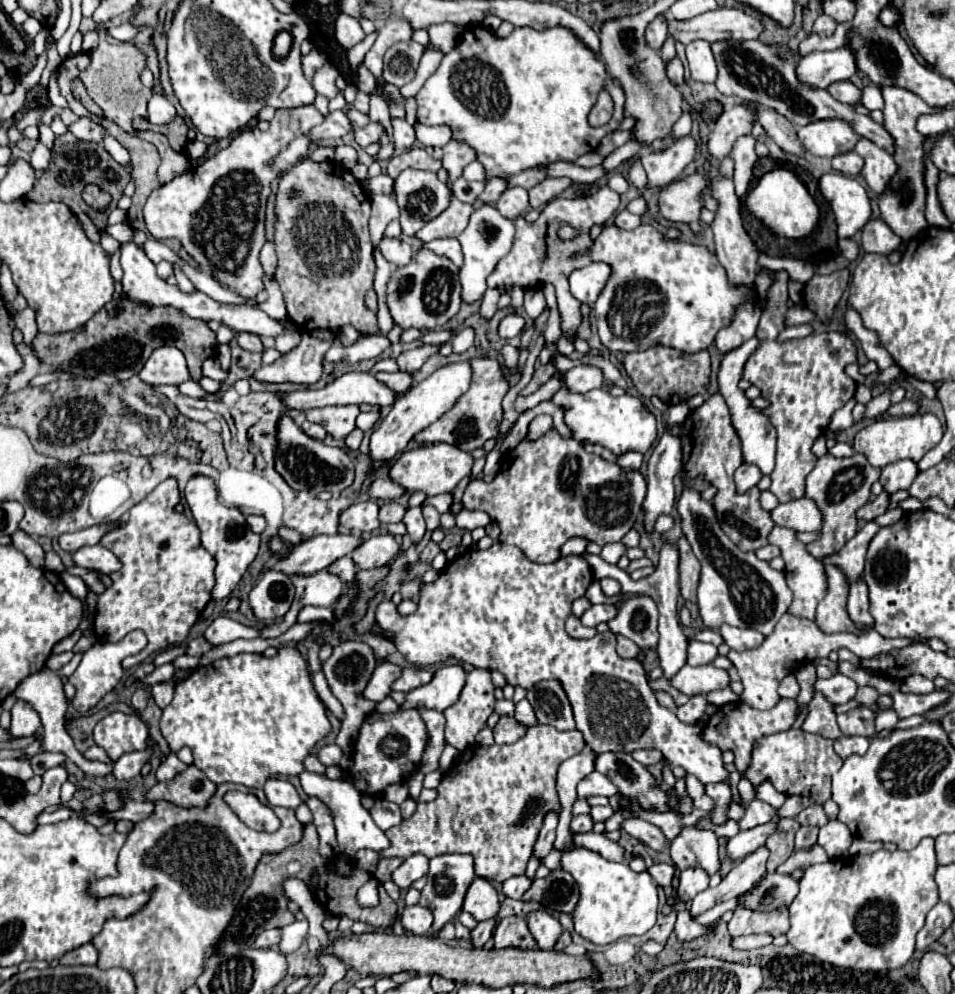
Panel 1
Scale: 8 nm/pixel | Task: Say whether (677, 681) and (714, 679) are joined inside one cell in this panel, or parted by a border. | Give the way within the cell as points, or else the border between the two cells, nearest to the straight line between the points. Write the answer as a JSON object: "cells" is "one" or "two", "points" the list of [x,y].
{"cells":"one","points":[[695,672]]}

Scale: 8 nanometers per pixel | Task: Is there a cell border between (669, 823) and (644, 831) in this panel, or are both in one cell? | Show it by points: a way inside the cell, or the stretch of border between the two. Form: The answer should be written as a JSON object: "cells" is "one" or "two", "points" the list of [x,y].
{"cells":"two","points":[[635,813],[639,817],[642,817],[644,820],[647,820],[648,822],[654,824],[654,826],[658,826],[658,828],[662,830],[668,848]]}

